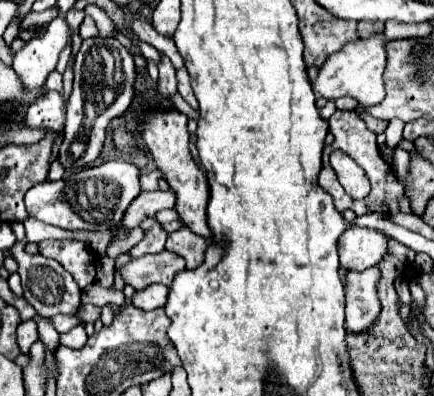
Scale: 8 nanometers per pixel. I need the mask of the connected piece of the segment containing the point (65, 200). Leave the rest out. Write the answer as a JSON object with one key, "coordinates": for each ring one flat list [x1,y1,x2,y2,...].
{"coordinates":[[108,160,82,172,64,174,58,182,42,182,26,192,26,210,32,218,66,230,108,230,118,224,132,200,140,194,138,168,126,160]]}

